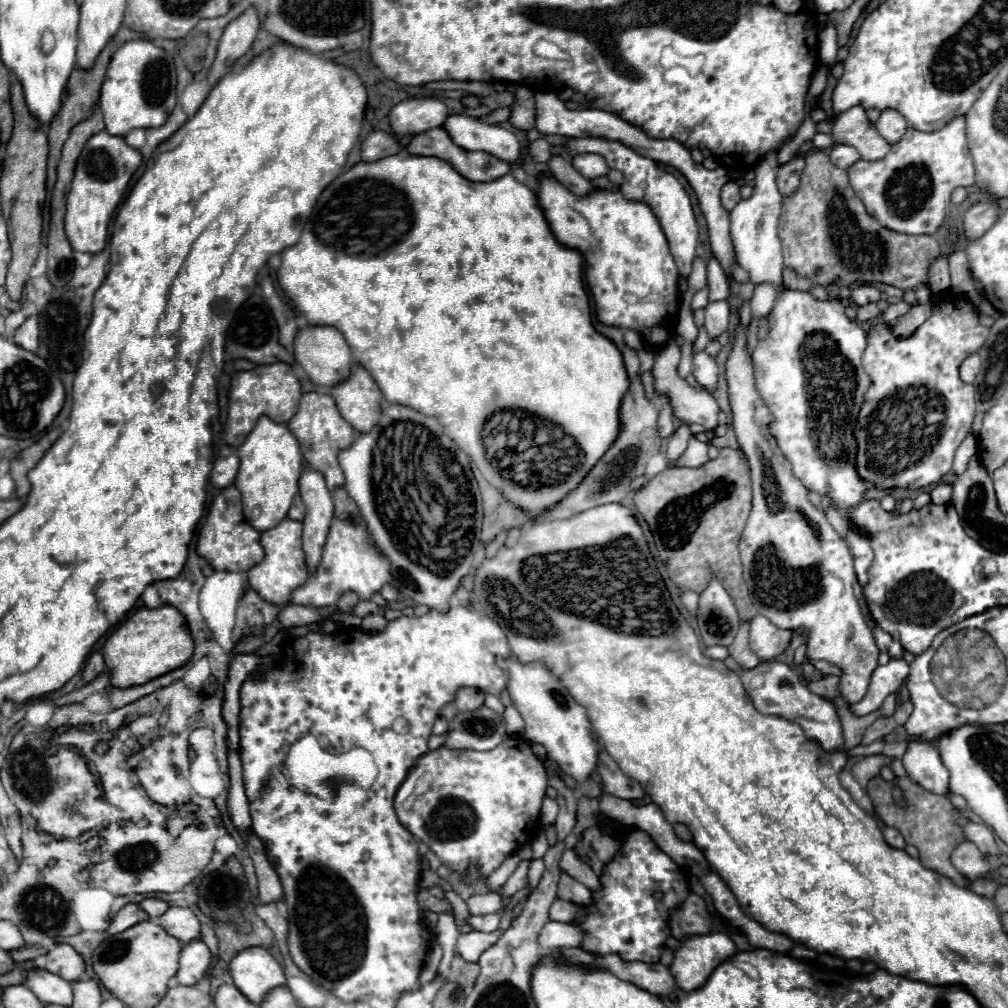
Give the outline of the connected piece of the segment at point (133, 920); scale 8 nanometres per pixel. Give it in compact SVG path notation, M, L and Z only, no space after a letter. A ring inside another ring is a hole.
M126 904L126 906L114 916L112 926L108 928L108 934L110 934L110 936L120 934L120 932L128 930L130 926L134 926L134 924L138 924L138 922L144 922L144 920L148 920L148 918L150 918L150 916L148 916L138 904Z

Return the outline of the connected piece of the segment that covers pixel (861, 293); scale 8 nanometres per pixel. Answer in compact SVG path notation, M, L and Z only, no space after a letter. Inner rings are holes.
M862 284L862 286L854 286L850 290L850 298L856 306L864 306L868 302L878 302L880 300L880 290L874 288L874 286L868 286L868 284Z

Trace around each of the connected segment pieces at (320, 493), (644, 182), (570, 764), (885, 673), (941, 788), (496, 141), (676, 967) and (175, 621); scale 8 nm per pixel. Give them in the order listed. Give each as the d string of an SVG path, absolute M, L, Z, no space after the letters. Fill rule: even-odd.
M306 468L302 472L298 486L300 486L302 502L306 506L304 534L302 534L304 554L308 568L314 570L318 568L318 560L322 558L322 548L334 514L334 502L330 490L326 488L324 474L314 468Z
M574 138L568 142L568 150L572 154L578 154L578 152L602 154L606 158L606 162L610 164L610 168L616 168L624 174L624 184L620 186L622 194L630 200L642 200L642 202L650 204L650 208L654 210L654 214L660 220L660 226L668 238L668 244L670 244L676 264L678 264L680 276L688 278L688 274L692 270L692 260L696 256L698 224L684 186L670 172L660 170L654 160L644 158L644 156L636 154L632 148L626 148L624 144L618 144L618 142L610 142L604 138Z
M500 656L496 658L496 664L508 674L506 690L526 722L524 740L530 744L542 744L548 752L548 758L576 780L582 796L600 796L600 786L590 778L590 774L596 772L600 746L592 738L592 724L586 716L586 708L576 704L552 670L540 660L522 664L516 656Z
M892 658L886 666L878 664L874 668L874 672L872 672L868 694L860 702L856 702L856 704L848 704L848 708L856 716L866 716L866 714L878 710L888 694L898 692L900 684L904 682L906 676L908 676L908 664L906 664L906 660Z
M912 740L902 756L902 764L908 776L922 788L934 794L948 792L948 770L940 760L936 746L928 740Z
M450 114L442 128L460 148L490 152L506 162L514 162L520 156L520 144L516 136L498 124L486 124L480 118L466 114Z
M722 932L682 940L682 946L674 952L674 962L670 966L672 976L676 978L676 986L682 992L702 988L712 970L734 954L736 944Z
M170 604L160 608L140 608L124 620L106 640L102 654L110 672L110 684L130 688L146 684L162 674L184 666L194 652L194 640L184 616Z

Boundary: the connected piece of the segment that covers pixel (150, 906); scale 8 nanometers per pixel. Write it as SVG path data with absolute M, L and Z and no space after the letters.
M144 898L140 904L142 904L142 908L144 908L152 918L162 916L162 914L170 908L170 904L164 902L164 900L160 900L160 898Z

